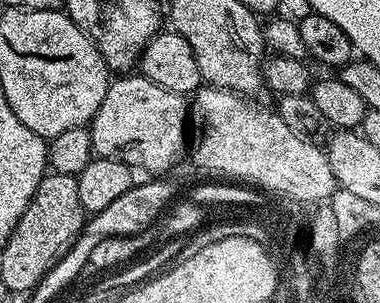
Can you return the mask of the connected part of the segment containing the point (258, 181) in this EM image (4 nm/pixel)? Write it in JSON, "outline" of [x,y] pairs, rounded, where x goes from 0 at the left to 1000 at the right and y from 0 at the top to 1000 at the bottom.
{"outline":[[[532,284],[508,320],[521,350],[521,383],[532,393],[532,452],[511,488],[511,528],[547,564],[574,564],[584,587],[603,587],[616,601],[634,601],[647,614],[697,637],[729,634],[753,660],[784,660],[797,680],[845,677],[866,663],[889,620],[889,594],[874,574],[874,548],[863,535],[855,498],[834,488],[826,462],[803,462],[800,452],[774,442],[732,386],[729,366],[700,356],[676,356],[668,330],[600,294]]]}

